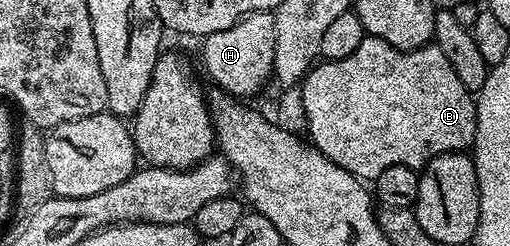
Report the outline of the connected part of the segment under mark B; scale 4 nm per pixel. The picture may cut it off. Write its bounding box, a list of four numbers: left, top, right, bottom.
[299,37,477,180]

